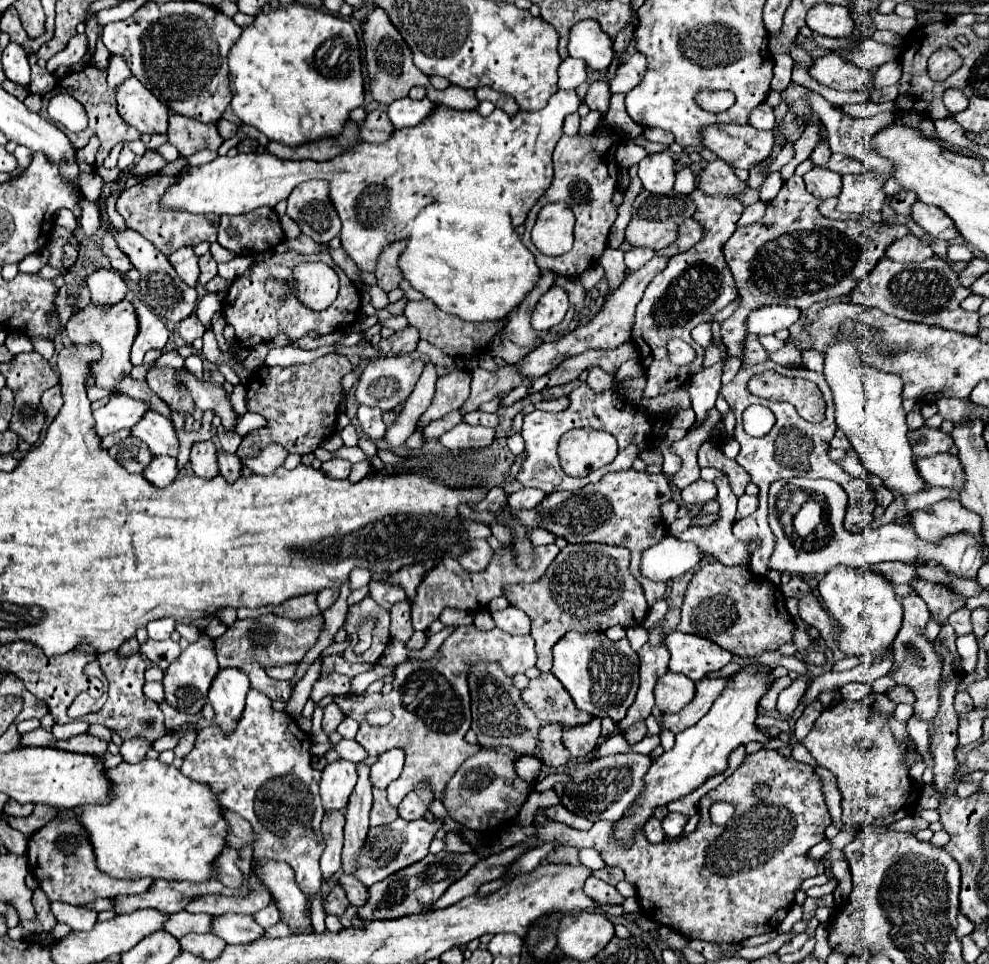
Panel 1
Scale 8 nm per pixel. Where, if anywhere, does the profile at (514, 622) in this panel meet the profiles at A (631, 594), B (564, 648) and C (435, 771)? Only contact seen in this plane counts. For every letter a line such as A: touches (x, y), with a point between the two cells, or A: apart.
A: touches (526, 615)
B: apart
C: touches (510, 633)

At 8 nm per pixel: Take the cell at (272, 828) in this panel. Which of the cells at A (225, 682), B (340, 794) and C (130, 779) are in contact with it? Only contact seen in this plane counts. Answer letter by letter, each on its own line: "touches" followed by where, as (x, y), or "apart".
A: touches (237, 722)
B: touches (319, 794)
C: touches (202, 784)

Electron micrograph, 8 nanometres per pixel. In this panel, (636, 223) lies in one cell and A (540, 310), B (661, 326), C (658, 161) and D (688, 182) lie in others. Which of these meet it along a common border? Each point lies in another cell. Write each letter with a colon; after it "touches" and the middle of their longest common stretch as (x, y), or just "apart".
A: apart
B: touches (694, 205)
C: touches (654, 193)
D: touches (680, 193)

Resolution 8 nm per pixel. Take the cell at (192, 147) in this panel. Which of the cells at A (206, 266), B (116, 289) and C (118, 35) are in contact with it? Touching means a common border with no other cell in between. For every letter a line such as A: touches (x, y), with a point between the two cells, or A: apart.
A: apart
B: apart
C: touches (192, 118)

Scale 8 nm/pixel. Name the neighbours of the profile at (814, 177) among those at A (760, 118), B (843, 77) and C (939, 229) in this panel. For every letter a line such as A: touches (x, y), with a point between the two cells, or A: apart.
A: apart
B: apart
C: apart

